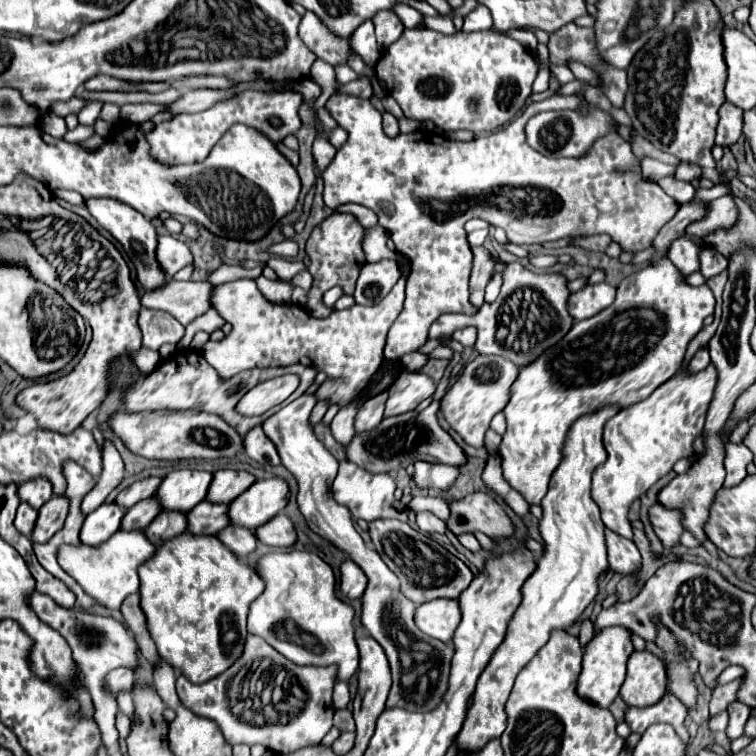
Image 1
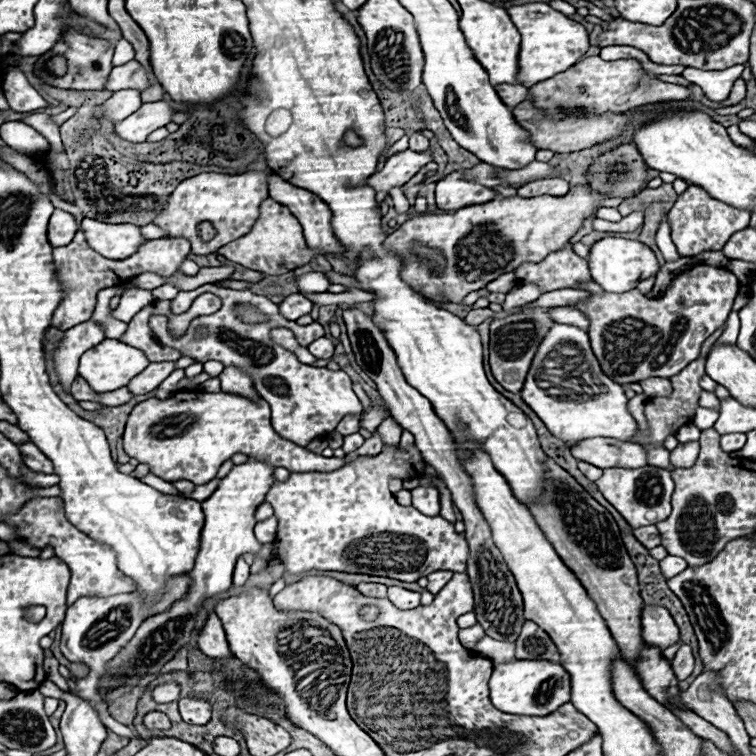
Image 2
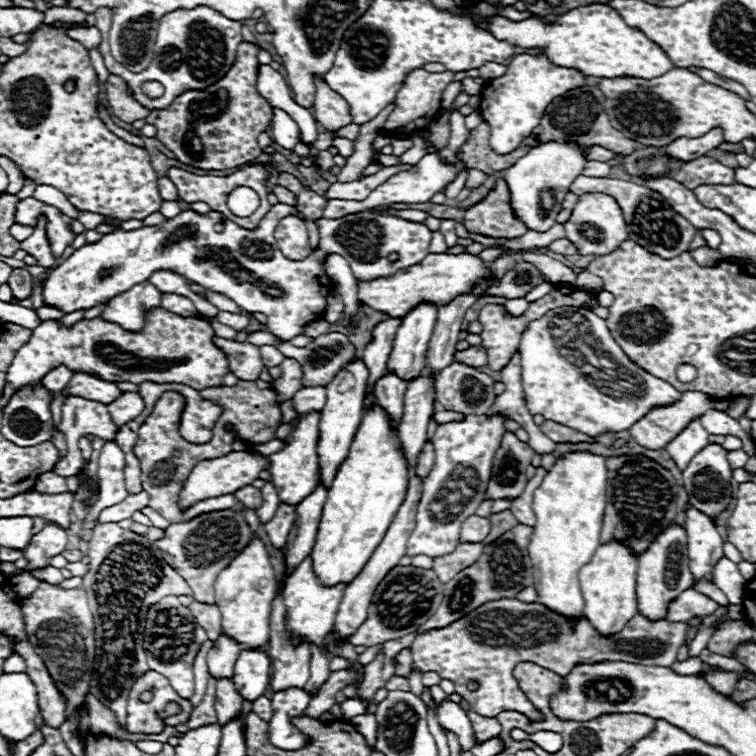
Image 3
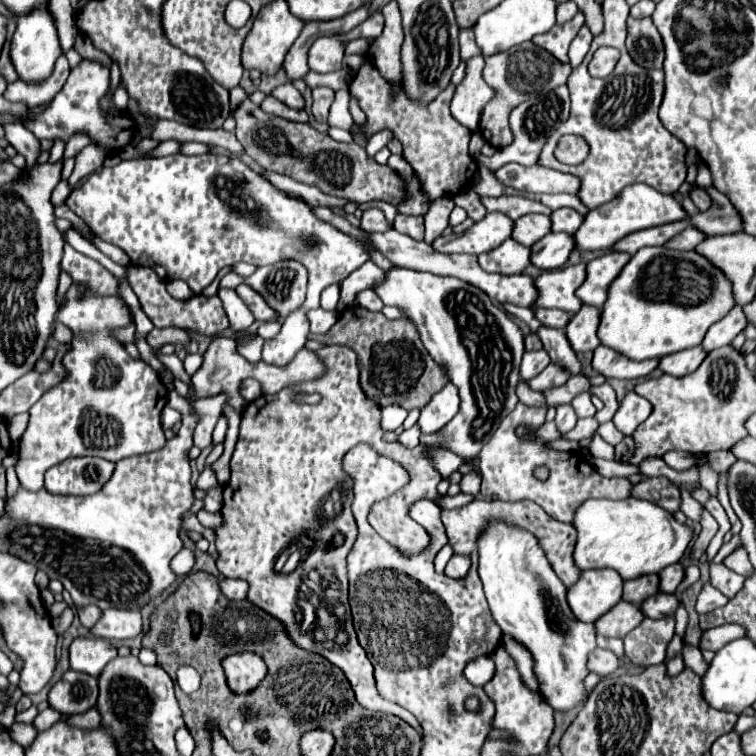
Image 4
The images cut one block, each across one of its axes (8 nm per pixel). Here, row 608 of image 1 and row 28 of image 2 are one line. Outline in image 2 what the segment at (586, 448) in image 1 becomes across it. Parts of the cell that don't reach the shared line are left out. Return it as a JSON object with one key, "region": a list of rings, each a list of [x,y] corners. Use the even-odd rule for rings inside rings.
{"region":[[[544,2],[534,4],[522,4],[522,6],[510,6],[508,8],[510,20],[522,34],[520,42],[520,56],[518,56],[518,84],[530,88],[542,80],[552,78],[554,74],[564,72],[566,68],[574,66],[582,54],[588,50],[590,40],[588,32],[582,24],[562,16],[560,12],[552,10]]]}

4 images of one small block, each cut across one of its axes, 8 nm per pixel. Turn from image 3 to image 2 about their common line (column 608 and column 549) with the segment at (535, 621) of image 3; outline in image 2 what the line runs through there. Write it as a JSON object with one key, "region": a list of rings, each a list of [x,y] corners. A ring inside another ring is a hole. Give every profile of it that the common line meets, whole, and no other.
{"region":[[[526,622],[516,640],[516,658],[518,660],[560,660],[560,652],[540,626],[536,626],[534,622]]]}

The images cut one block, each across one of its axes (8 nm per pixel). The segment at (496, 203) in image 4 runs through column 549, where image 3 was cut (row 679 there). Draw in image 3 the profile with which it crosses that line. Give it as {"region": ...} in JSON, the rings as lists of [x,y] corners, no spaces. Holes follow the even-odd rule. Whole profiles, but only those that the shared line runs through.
{"region":[[[210,676],[208,678],[208,688],[206,688],[206,694],[202,698],[202,702],[192,710],[192,716],[188,720],[188,726],[190,728],[198,728],[198,726],[204,726],[204,724],[212,724],[216,722],[216,712],[214,712],[214,690],[216,690],[216,680]]]}

